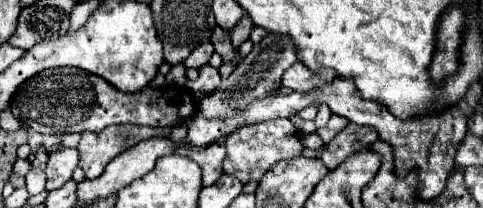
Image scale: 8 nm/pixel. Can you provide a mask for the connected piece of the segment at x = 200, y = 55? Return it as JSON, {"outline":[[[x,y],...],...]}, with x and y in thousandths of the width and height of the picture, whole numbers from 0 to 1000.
{"outline":[[[424,202],[424,212],[416,212],[400,260],[391,260],[391,279],[379,288],[379,317],[408,337],[408,327],[416,327],[420,308],[433,298],[437,260],[441,260],[441,212],[437,212],[437,202]]]}

